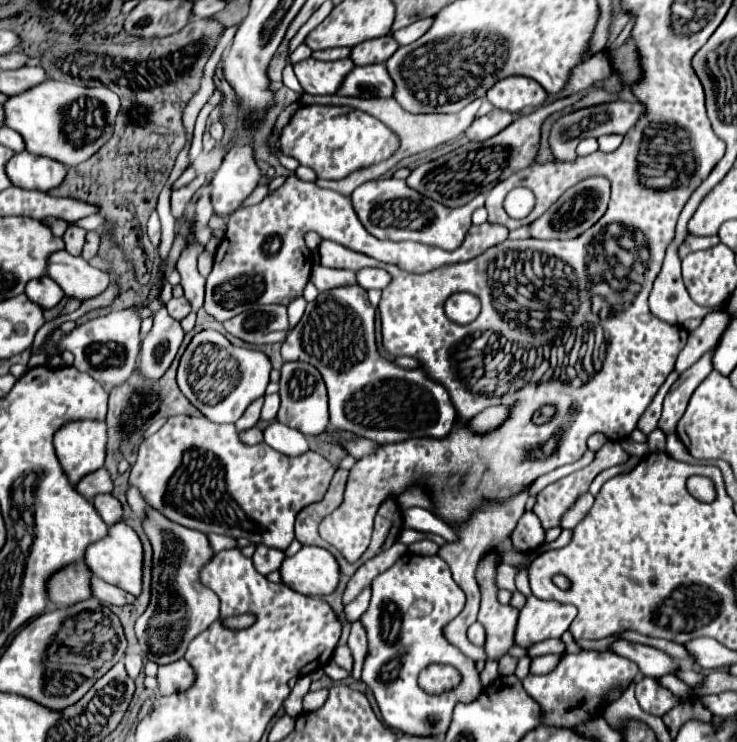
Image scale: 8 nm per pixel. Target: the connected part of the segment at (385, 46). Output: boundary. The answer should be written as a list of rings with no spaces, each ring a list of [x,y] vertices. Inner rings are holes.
[[[392,35],[380,37],[380,39],[370,39],[366,43],[354,45],[350,49],[350,59],[354,65],[372,65],[372,63],[384,63],[394,49],[398,49],[398,43],[392,39]]]

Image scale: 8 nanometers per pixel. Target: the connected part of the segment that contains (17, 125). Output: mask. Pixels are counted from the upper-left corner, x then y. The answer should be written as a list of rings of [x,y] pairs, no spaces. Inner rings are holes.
[[[42,81],[18,95],[8,97],[2,107],[4,125],[22,135],[26,151],[72,167],[92,157],[102,147],[102,143],[112,137],[120,99],[106,87],[90,89],[64,81]]]

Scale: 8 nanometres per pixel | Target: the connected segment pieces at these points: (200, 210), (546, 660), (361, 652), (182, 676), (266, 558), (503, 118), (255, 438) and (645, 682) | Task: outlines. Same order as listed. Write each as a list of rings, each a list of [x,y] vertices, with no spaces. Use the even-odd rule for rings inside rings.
[[[210,184],[203,185],[200,189],[200,199],[196,201],[196,213],[194,213],[194,231],[204,229],[208,219],[212,217],[214,209],[212,209],[211,190]]]
[[[542,655],[542,657],[534,657],[532,659],[532,673],[534,675],[546,675],[550,671],[556,669],[560,661],[560,655]]]
[[[360,621],[352,623],[348,647],[350,647],[352,657],[354,657],[354,665],[352,665],[352,673],[350,675],[352,675],[352,679],[360,679],[362,663],[364,663],[364,657],[368,653],[368,639],[366,639],[366,631],[364,631],[364,627],[362,627]]]
[[[178,659],[174,663],[168,665],[160,665],[158,667],[158,687],[164,695],[188,689],[194,681],[194,669],[190,667],[190,663],[186,659]]]
[[[256,545],[256,553],[252,555],[252,561],[258,573],[268,575],[270,571],[276,571],[280,567],[280,563],[284,561],[284,551],[266,545]]]
[[[492,109],[488,115],[476,119],[468,129],[466,129],[466,137],[472,141],[486,141],[490,137],[494,137],[496,133],[500,133],[504,127],[508,127],[514,121],[514,115],[508,111],[500,111],[500,109]]]
[[[252,427],[252,429],[248,429],[248,431],[242,431],[242,433],[240,433],[240,439],[242,439],[246,445],[256,445],[256,443],[262,443],[262,441],[264,441],[264,435],[262,435],[262,429]]]
[[[642,677],[636,683],[636,699],[640,707],[652,715],[662,717],[672,707],[676,707],[680,701],[676,695],[672,695],[668,689],[660,687],[654,677]]]

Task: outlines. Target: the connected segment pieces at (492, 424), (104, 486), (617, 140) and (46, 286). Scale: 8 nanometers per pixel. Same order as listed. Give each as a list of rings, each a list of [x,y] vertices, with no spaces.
[[[488,407],[470,421],[470,427],[476,433],[490,433],[490,429],[496,429],[502,419],[508,417],[508,409],[502,407]]]
[[[104,467],[84,475],[80,481],[78,481],[78,493],[84,495],[86,499],[92,499],[96,493],[110,493],[112,491],[112,481],[110,481],[110,475]]]
[[[602,135],[598,137],[598,149],[604,151],[604,153],[610,153],[612,149],[620,147],[622,143],[622,135]]]
[[[42,277],[38,281],[30,281],[26,285],[26,291],[24,293],[26,293],[26,297],[30,301],[34,301],[36,305],[40,305],[42,309],[56,307],[62,301],[62,297],[64,297],[64,293],[58,287],[58,283],[52,281],[50,277]]]

